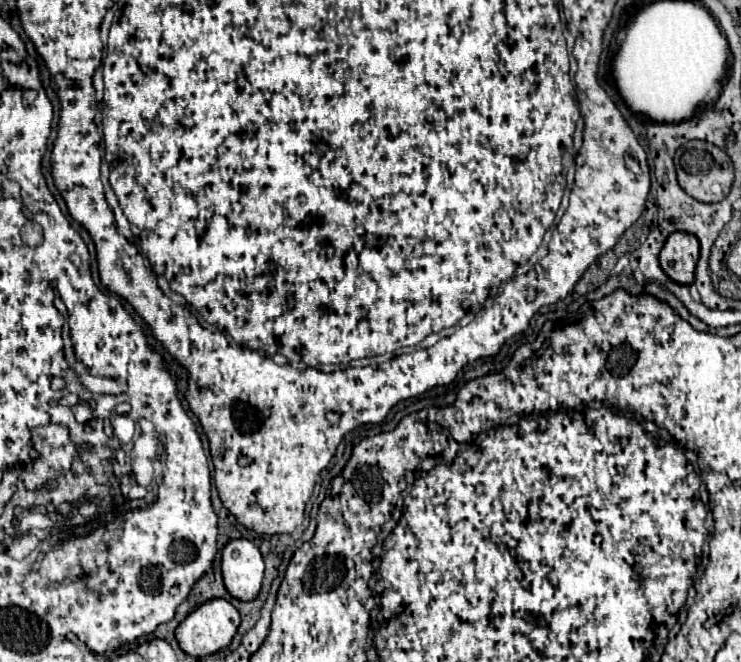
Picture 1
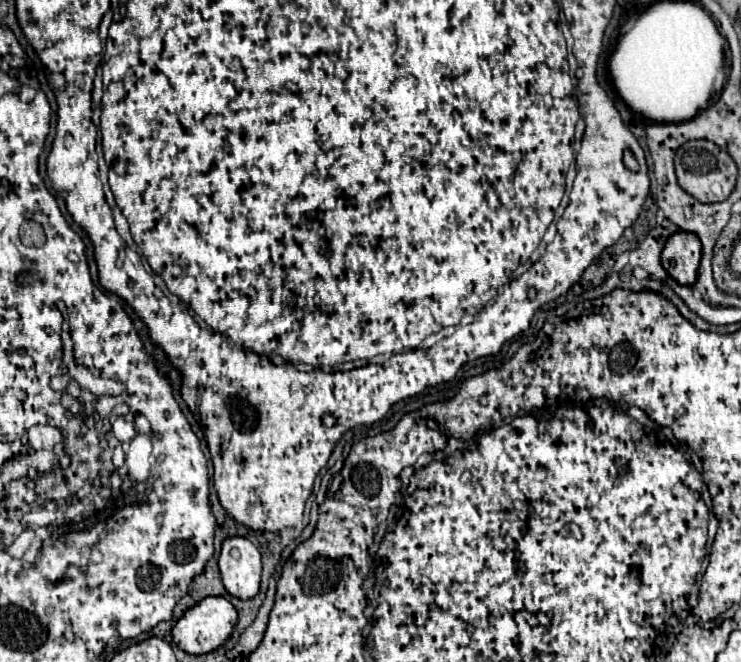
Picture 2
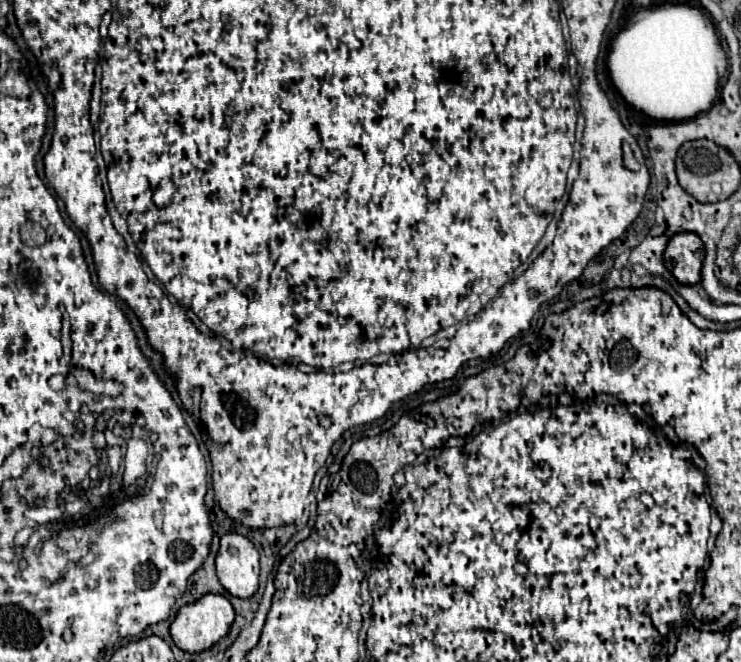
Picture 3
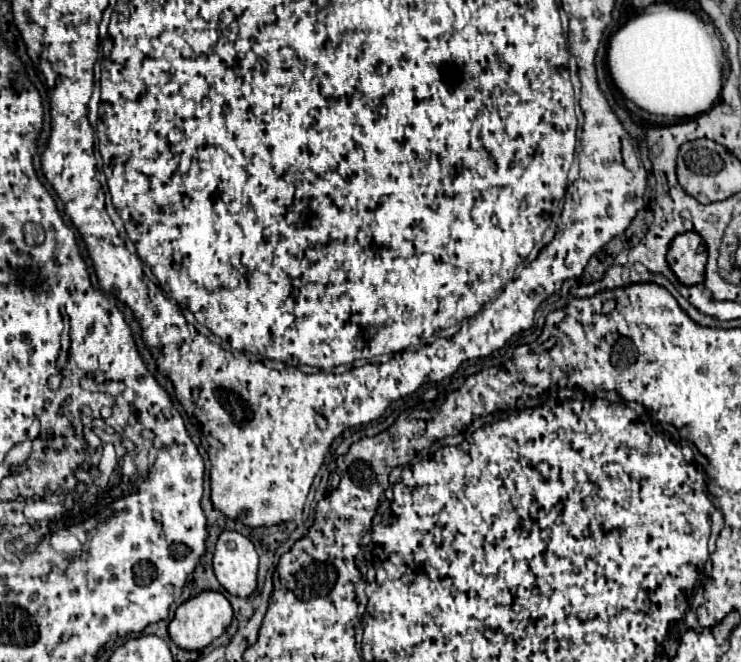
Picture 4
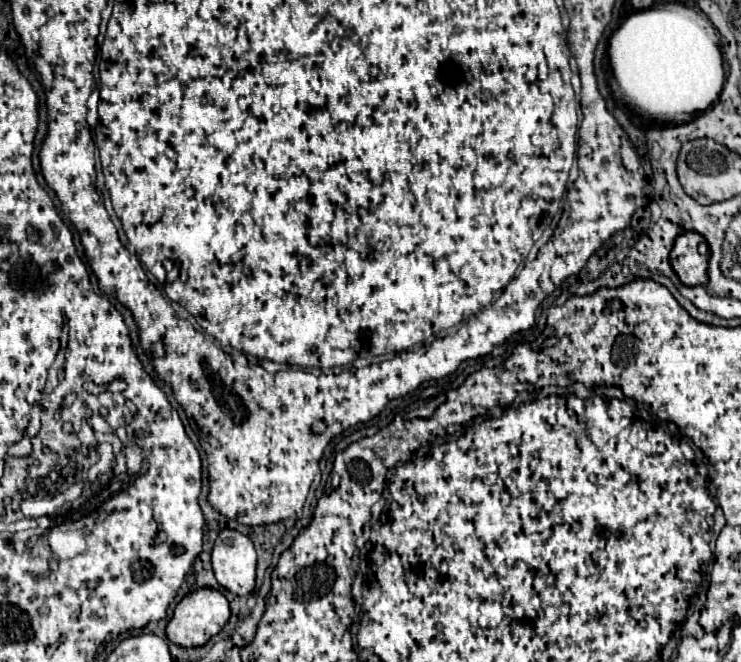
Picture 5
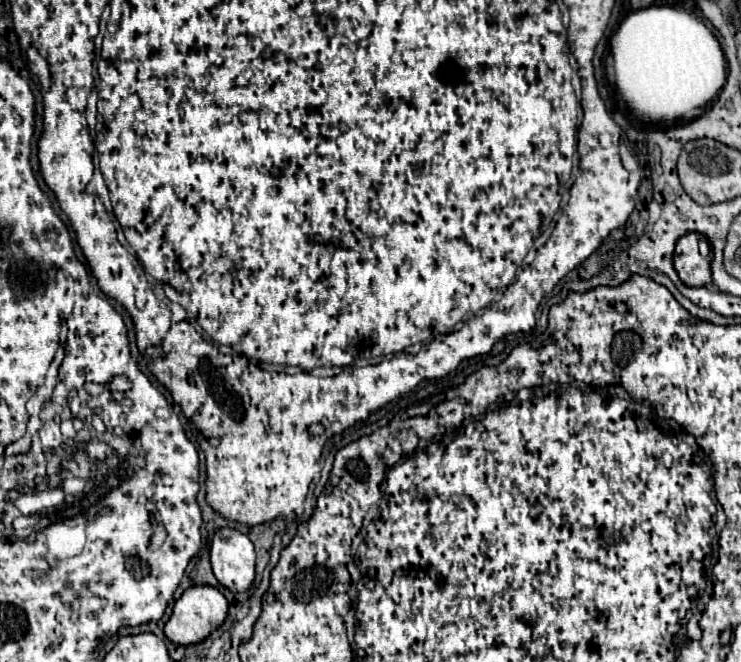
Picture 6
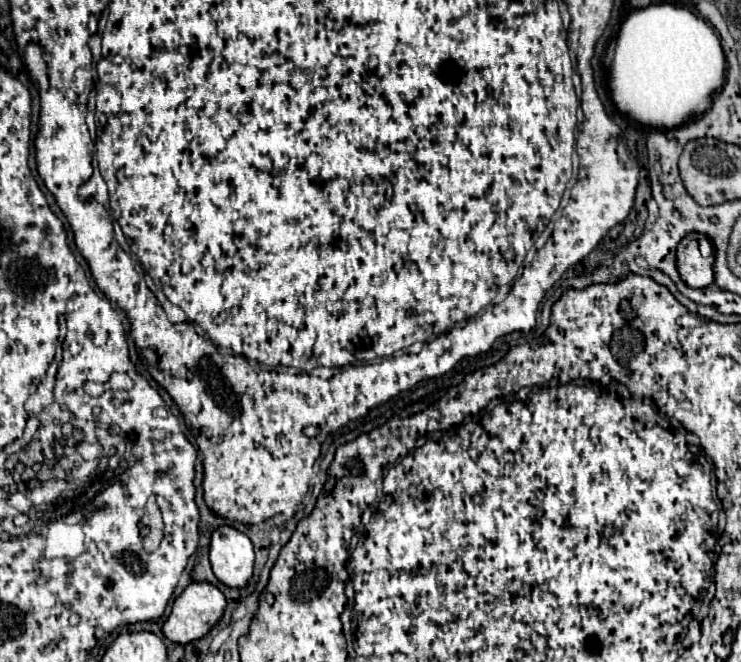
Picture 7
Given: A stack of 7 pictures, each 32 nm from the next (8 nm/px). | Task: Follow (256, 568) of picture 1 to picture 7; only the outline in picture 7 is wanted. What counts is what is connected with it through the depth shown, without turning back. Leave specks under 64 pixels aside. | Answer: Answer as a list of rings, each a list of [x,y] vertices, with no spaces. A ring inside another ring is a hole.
[[[232,526],[216,528],[210,538],[210,564],[220,582],[230,588],[244,588],[254,568],[250,538]]]

